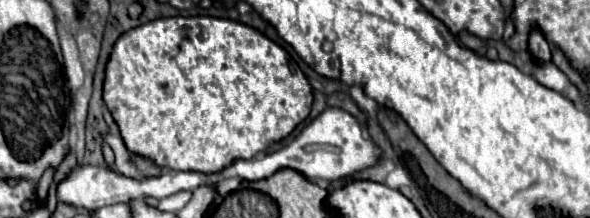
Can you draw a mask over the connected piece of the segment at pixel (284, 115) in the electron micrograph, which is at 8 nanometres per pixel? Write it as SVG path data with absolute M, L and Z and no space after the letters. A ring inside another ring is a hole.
M166 17L166 19L154 19L150 23L144 23L142 27L134 27L120 35L120 39L114 43L114 49L110 53L110 59L106 63L106 75L104 75L104 103L108 111L112 113L120 135L124 139L126 149L132 155L144 157L158 167L168 167L172 171L198 171L198 173L218 173L224 167L228 167L236 159L252 159L260 151L264 151L268 145L278 143L286 135L294 131L298 123L302 123L312 107L312 87L308 85L306 77L302 75L300 67L290 59L290 55L270 41L260 31L242 25L238 21L230 19L216 19L216 17Z

